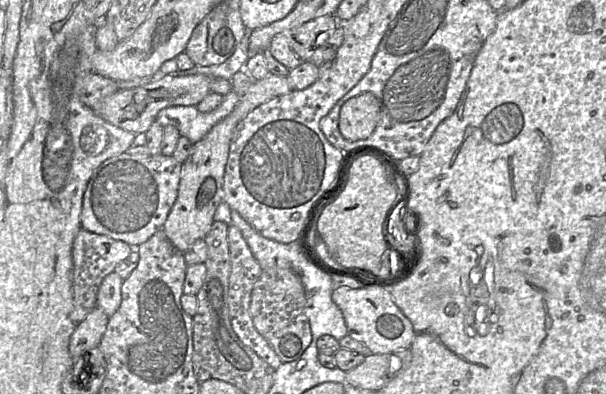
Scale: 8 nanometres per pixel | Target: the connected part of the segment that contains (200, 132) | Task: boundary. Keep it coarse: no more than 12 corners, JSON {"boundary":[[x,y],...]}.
{"boundary":[[231,90],[209,113],[166,107],[156,121],[194,144],[228,116],[240,98]]}

